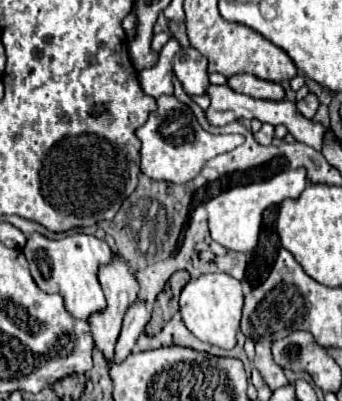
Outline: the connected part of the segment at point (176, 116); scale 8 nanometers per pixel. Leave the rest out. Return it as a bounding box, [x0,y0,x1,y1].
[138,96,242,184]

